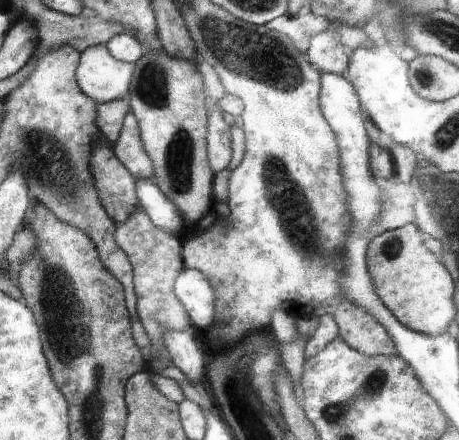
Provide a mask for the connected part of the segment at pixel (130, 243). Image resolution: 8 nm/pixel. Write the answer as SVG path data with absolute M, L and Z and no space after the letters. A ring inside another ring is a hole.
M140 206L130 214L126 222L120 222L114 230L117 245L129 256L132 263L133 283L136 284L137 310L141 322L148 332L156 358L150 360L150 372L162 375L165 369L173 366L172 356L166 350L164 334L170 330L186 330L191 325L189 315L182 302L177 298L176 282L182 272L182 244L179 236L158 228Z

